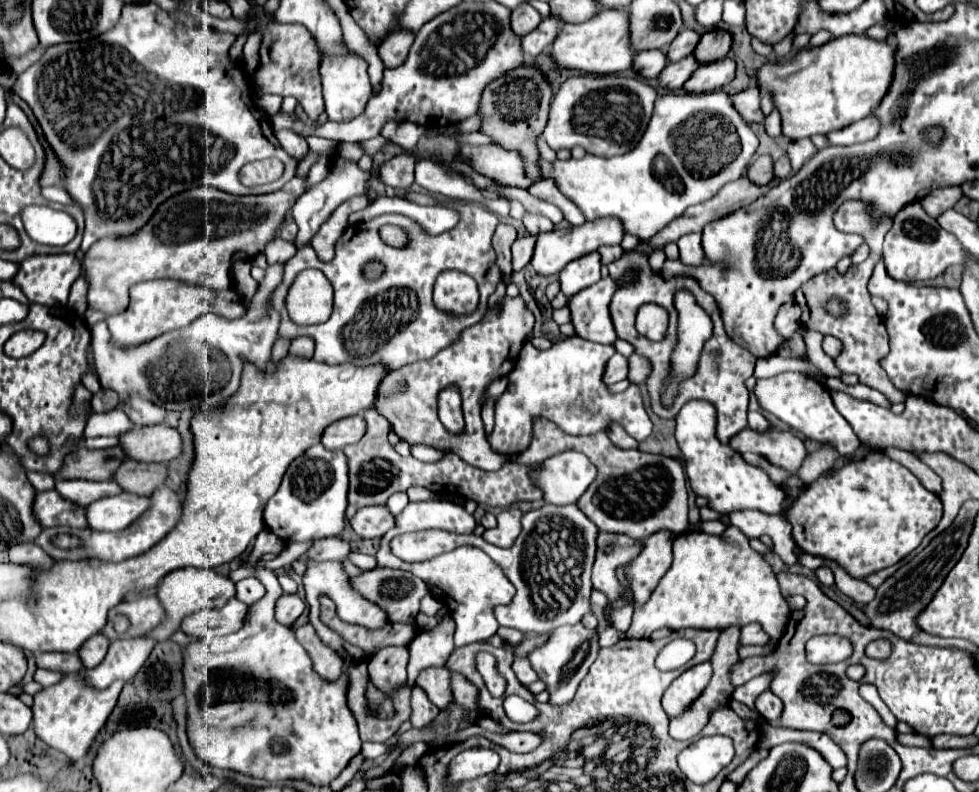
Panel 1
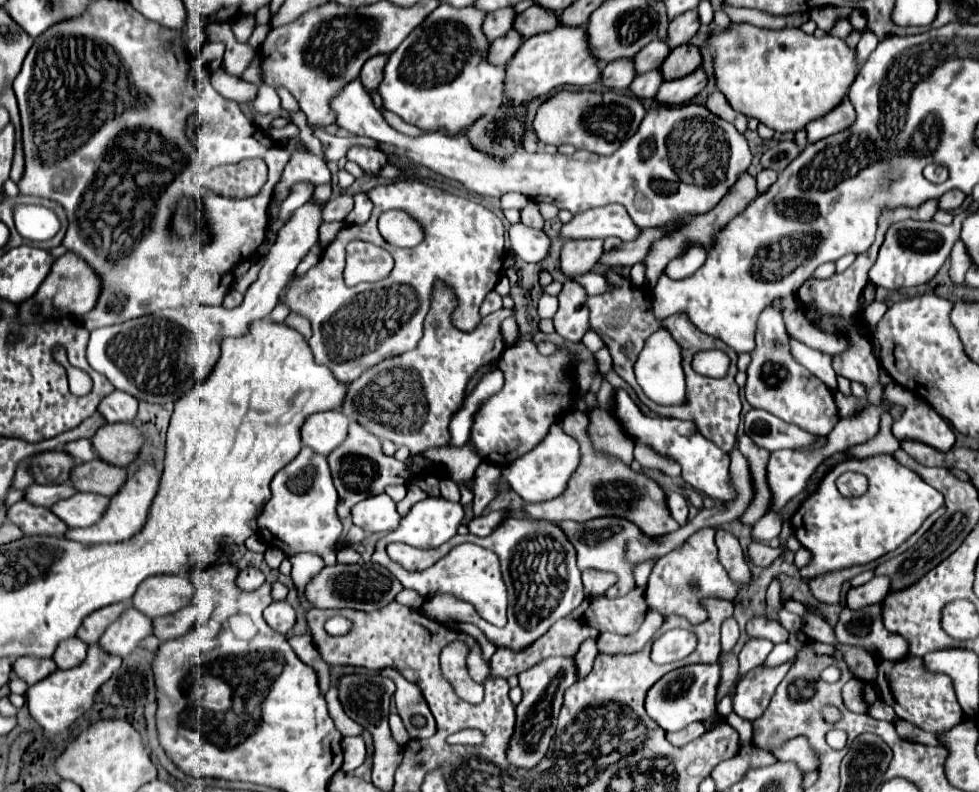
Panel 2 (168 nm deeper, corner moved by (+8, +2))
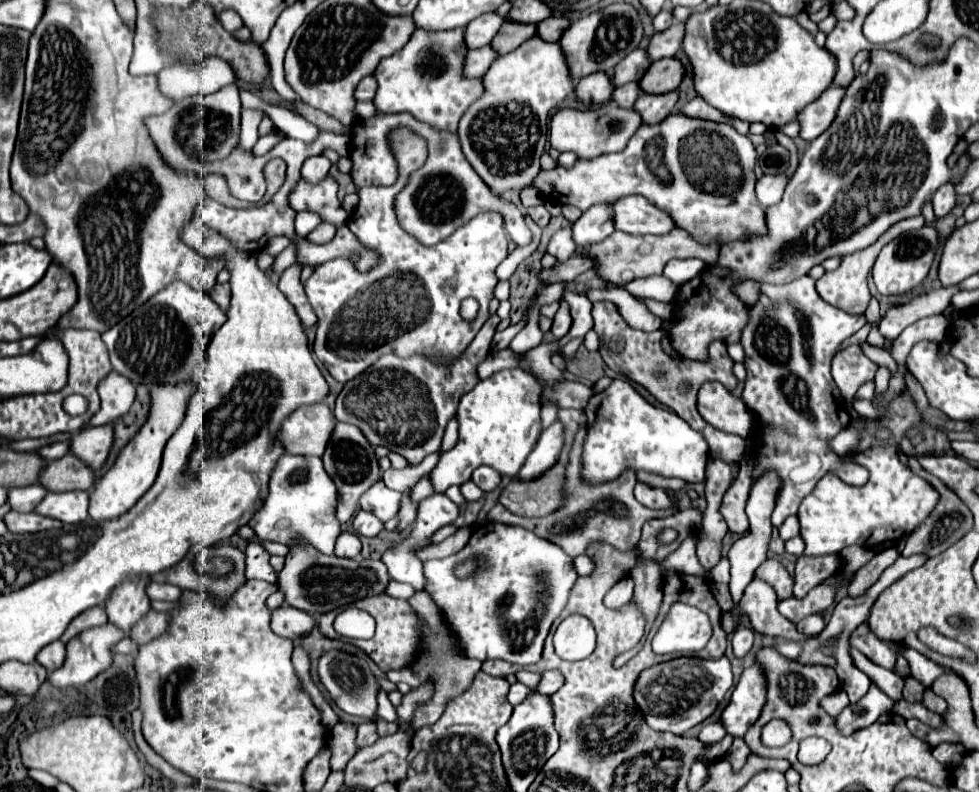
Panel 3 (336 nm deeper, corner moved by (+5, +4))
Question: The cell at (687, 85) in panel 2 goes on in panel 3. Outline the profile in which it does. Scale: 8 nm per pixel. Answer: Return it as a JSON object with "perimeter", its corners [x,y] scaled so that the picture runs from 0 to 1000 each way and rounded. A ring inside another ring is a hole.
{"perimeter":[[[684,115],[678,120],[660,120],[656,117],[652,122],[652,130],[648,130],[648,140],[654,143],[656,155],[674,155],[684,145],[688,138],[688,130],[693,128],[693,115]]]}

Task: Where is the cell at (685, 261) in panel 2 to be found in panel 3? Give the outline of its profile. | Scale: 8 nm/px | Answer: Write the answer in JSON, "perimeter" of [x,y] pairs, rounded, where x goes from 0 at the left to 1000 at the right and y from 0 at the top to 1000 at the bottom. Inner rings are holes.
{"perimeter":[[[691,327],[691,330],[684,330],[678,340],[678,347],[691,357],[693,362],[697,357],[703,357],[705,352],[709,352],[713,345],[717,345],[721,340],[721,332],[715,330],[715,327]]]}

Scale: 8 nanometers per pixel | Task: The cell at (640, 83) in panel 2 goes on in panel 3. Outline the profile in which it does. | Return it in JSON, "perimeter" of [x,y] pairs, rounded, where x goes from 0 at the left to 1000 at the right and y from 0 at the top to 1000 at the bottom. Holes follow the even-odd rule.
{"perimeter":[[[648,102],[648,105],[641,105],[641,107],[629,110],[627,117],[625,117],[625,128],[635,138],[646,138],[652,120],[654,120],[654,107]]]}

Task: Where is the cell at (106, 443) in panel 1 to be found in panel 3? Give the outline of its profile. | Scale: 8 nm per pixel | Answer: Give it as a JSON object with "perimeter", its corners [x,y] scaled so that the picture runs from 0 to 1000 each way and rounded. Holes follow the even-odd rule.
{"perimeter":[[[51,559],[47,564],[41,564],[37,567],[37,572],[45,580],[45,582],[55,582],[55,580],[61,580],[69,572],[69,559]]]}

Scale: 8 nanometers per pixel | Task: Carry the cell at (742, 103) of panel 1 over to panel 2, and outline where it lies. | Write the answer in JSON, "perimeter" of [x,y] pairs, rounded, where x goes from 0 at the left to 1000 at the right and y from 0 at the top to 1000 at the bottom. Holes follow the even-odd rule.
{"perimeter":[[[728,115],[726,122],[722,122],[720,133],[722,133],[722,138],[726,138],[726,143],[730,143],[732,148],[736,148],[736,150],[749,155],[755,168],[761,168],[761,163],[763,163],[763,148],[759,148],[759,143],[747,138],[747,133],[743,133],[743,125],[739,122],[739,117]]]}

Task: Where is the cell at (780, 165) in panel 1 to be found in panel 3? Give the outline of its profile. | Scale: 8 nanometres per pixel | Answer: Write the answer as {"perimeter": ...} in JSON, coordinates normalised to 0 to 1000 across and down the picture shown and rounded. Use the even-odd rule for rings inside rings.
{"perimeter":[[[780,221],[772,229],[772,249],[780,261],[789,261],[799,251],[805,226],[801,221]]]}

